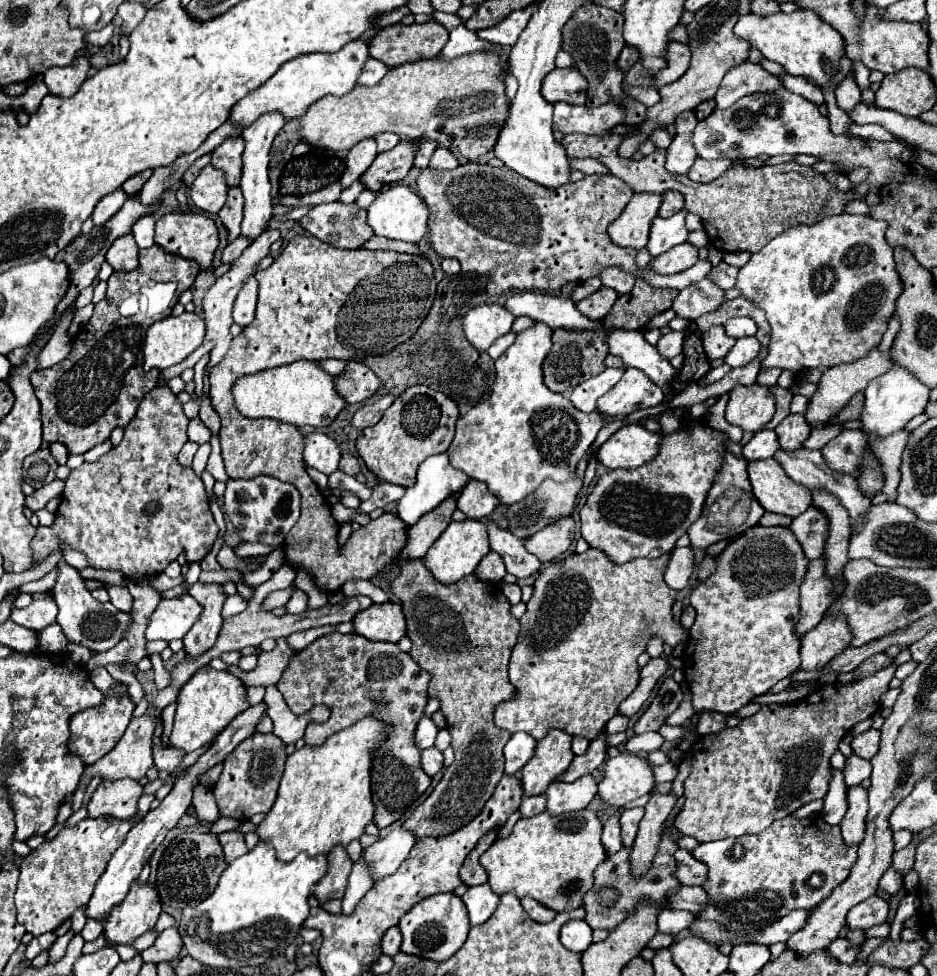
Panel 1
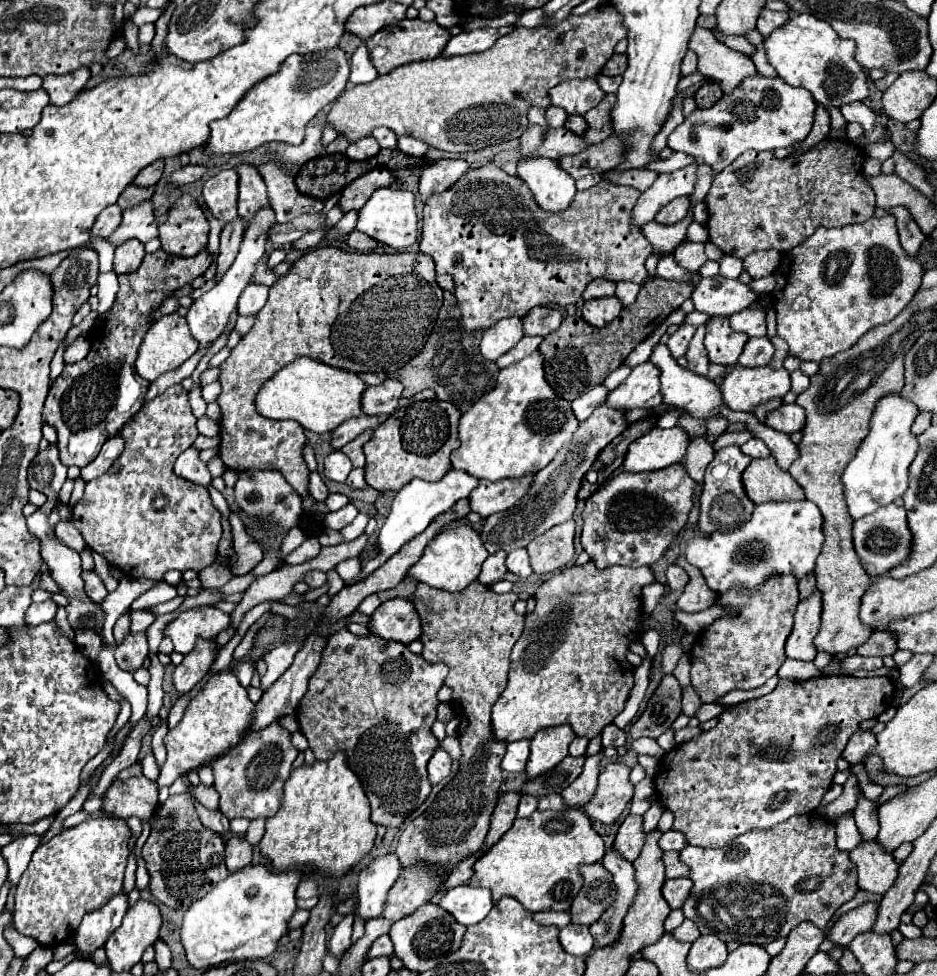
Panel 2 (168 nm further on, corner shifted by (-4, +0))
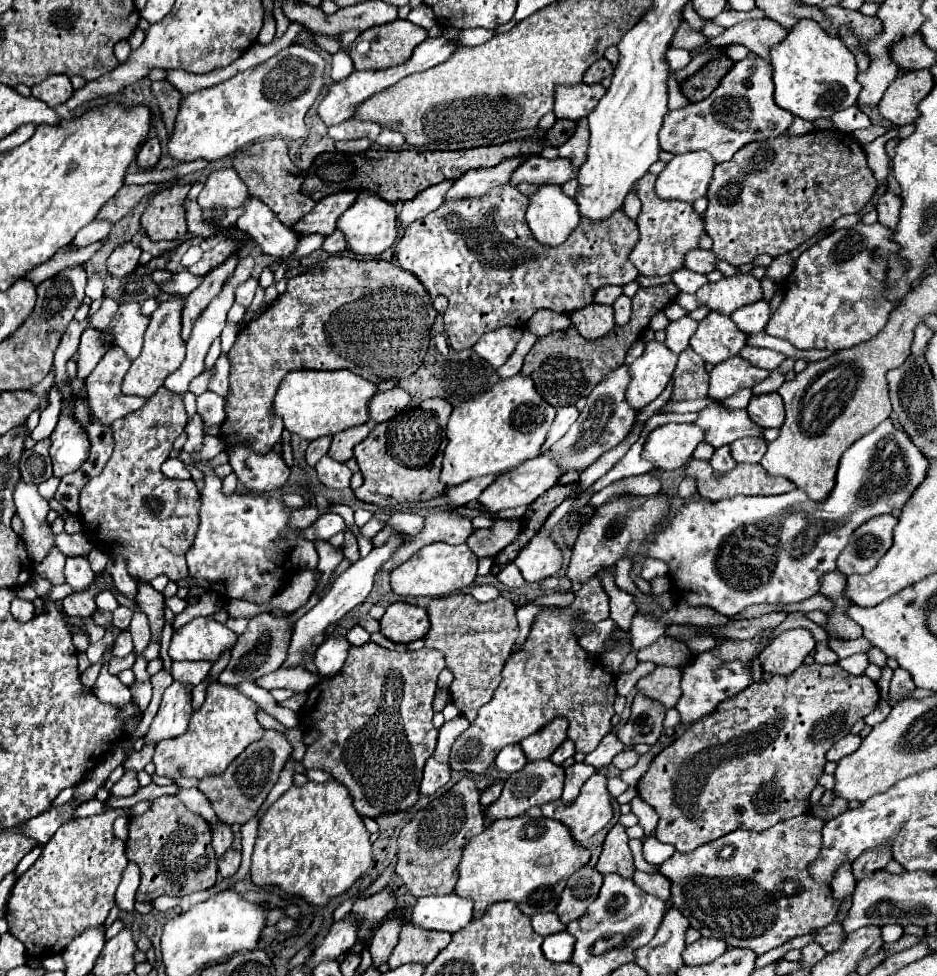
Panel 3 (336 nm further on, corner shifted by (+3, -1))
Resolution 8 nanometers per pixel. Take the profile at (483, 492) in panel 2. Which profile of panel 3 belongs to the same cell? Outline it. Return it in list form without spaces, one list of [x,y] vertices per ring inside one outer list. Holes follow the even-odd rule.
[[[547,452],[539,454],[539,458],[531,458],[531,460],[523,462],[523,466],[517,466],[515,470],[501,474],[487,490],[483,490],[483,494],[479,496],[479,502],[491,514],[497,514],[497,512],[507,510],[507,508],[529,506],[531,502],[535,502],[535,498],[539,498],[551,486],[555,486],[557,480],[561,478],[561,474],[563,474],[563,470],[559,468],[559,462],[555,462]]]

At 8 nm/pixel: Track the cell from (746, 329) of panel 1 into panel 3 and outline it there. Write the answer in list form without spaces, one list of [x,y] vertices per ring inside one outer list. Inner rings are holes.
[[[759,300],[755,304],[747,304],[739,310],[735,310],[731,314],[733,322],[739,326],[739,330],[743,330],[745,334],[753,334],[753,332],[761,332],[767,324],[771,316],[771,308],[767,300]]]

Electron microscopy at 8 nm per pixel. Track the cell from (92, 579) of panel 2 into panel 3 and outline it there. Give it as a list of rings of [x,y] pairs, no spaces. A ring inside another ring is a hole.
[[[69,556],[65,562],[65,578],[71,588],[81,590],[93,582],[95,572],[91,570],[87,558],[71,558]]]

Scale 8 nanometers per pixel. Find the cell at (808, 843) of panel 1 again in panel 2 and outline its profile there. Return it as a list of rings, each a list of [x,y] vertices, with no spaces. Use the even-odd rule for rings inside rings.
[[[818,813],[790,817],[790,821],[784,821],[768,831],[748,831],[720,849],[686,845],[680,857],[686,865],[690,865],[690,879],[694,881],[692,895],[682,907],[684,917],[694,921],[702,935],[716,935],[726,943],[738,941],[766,945],[778,937],[788,937],[788,933],[802,921],[812,921],[818,927],[826,927],[836,909],[850,901],[858,891],[854,863],[848,859],[846,851],[836,847],[834,825]],[[734,849],[744,855],[732,857],[730,853]]]

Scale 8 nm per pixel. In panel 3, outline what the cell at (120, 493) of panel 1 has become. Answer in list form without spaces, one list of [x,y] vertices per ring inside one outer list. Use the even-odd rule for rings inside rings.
[[[159,388],[139,410],[127,414],[125,418],[119,418],[119,422],[113,422],[111,424],[111,430],[113,430],[113,438],[115,438],[115,450],[113,450],[113,456],[109,458],[107,466],[103,468],[103,472],[97,476],[97,478],[91,478],[79,492],[79,520],[83,524],[83,532],[91,538],[91,542],[95,546],[101,546],[101,550],[109,556],[123,556],[127,560],[127,570],[129,574],[137,580],[137,582],[151,582],[155,576],[167,576],[169,580],[177,582],[181,578],[187,578],[187,564],[185,564],[185,552],[187,552],[187,546],[191,546],[193,538],[195,538],[195,530],[199,528],[199,492],[197,492],[197,486],[193,480],[183,480],[183,482],[167,482],[165,478],[161,478],[159,470],[161,470],[161,464],[167,460],[169,452],[171,452],[171,446],[175,442],[175,438],[179,434],[183,434],[183,428],[187,424],[187,414],[185,414],[185,406],[183,406],[183,400],[181,398],[171,398],[171,394],[167,394],[163,388]]]

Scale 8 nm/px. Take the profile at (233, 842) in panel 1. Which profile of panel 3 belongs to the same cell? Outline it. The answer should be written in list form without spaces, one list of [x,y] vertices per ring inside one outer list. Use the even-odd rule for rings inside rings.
[[[227,850],[221,858],[219,858],[219,874],[221,876],[233,876],[237,872],[241,864],[241,852],[237,850]]]

